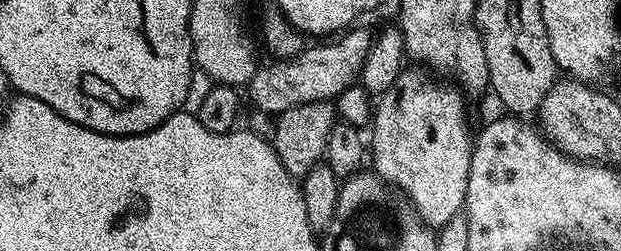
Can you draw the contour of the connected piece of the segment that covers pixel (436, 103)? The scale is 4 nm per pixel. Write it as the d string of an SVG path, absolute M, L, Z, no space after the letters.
M413 69L417 70L402 70L395 84L376 99L371 119L371 170L382 183L404 194L428 227L440 228L462 213L475 138L469 135L466 95L456 85L437 84L424 69Z

